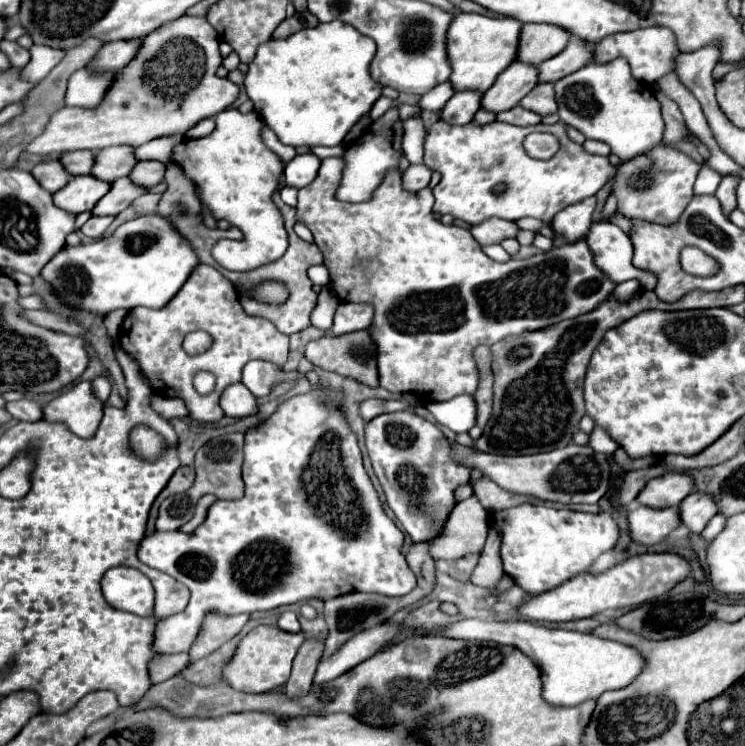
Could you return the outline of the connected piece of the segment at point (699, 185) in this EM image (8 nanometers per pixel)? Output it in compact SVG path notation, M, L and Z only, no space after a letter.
M704 164L698 174L698 180L694 184L694 194L714 194L720 180L722 180L722 176Z

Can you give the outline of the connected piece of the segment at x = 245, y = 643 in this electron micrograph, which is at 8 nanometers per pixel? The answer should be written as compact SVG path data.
M256 626L238 644L236 656L224 668L224 678L232 688L240 692L268 692L290 678L293 660L302 642L302 632L290 634L274 626Z

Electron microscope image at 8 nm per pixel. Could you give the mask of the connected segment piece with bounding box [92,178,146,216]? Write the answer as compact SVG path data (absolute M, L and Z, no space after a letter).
M120 178L120 180L112 182L110 192L100 198L100 202L94 206L92 214L94 216L108 216L108 214L116 216L122 210L126 210L132 204L132 200L136 200L144 192L146 190L140 186L134 186L130 182L130 178Z

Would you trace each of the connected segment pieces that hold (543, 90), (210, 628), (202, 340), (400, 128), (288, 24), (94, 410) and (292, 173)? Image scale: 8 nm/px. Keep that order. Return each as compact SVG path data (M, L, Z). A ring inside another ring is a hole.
M538 84L532 92L528 92L522 102L520 102L522 108L526 110L532 110L540 116L548 116L548 114L554 114L556 112L556 98L554 98L554 86L552 84Z
M208 614L204 622L204 632L200 632L200 638L196 640L196 646L192 646L190 662L196 662L200 658L206 658L214 650L218 650L224 642L228 642L232 636L236 636L242 626L248 622L248 614L238 614L234 618L218 618L216 614Z
M192 332L184 338L184 350L188 354L200 354L204 350L208 350L212 345L212 339L204 332Z
M390 108L384 116L380 116L372 126L352 142L350 148L342 154L344 160L344 170L342 170L342 182L336 190L336 198L342 202L368 202L372 200L372 194L378 190L382 184L386 172L394 166L398 166L402 158L402 148L400 148L400 138L404 134L404 122L398 114L398 108Z
M305 10L304 12L296 12L292 17L286 18L272 34L272 40L282 40L282 38L288 38L290 34L294 34L305 28L312 28L312 26L318 26L318 20L312 16L312 14Z
M80 382L66 394L56 396L44 408L44 420L64 424L76 436L90 438L102 420L104 404L92 394L90 382Z
M300 154L288 162L284 174L286 174L288 186L304 188L314 182L314 178L318 176L318 170L320 170L320 158L316 158L314 154Z

